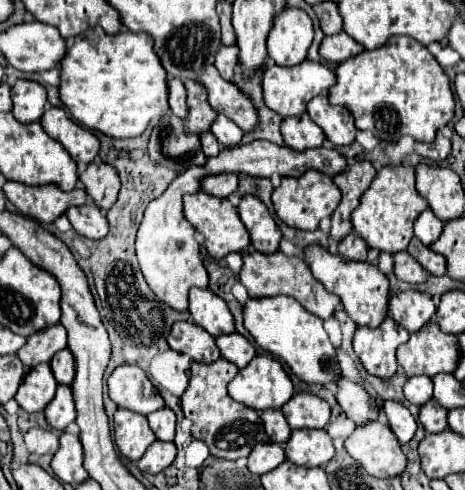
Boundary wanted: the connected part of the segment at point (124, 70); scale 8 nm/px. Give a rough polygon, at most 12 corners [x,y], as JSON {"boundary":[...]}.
{"boundary":[[145,32],[79,34],[61,60],[73,118],[141,136],[167,110]]}

